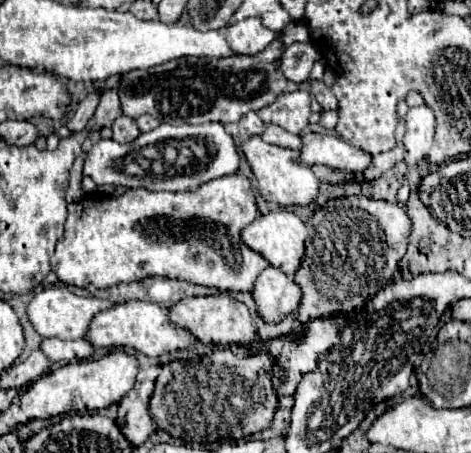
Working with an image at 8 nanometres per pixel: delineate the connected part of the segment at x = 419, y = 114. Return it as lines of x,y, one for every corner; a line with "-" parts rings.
428,105
412,107
406,115
406,135
404,135
404,161
416,165
426,159
434,139
434,113

